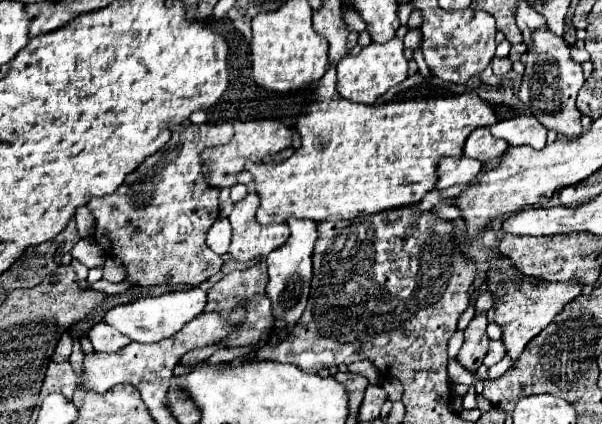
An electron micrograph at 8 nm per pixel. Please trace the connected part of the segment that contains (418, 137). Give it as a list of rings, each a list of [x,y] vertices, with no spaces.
[[[330,65],[330,69],[324,73],[324,77],[316,83],[312,83],[310,87],[316,89],[314,95],[314,103],[308,105],[306,113],[298,119],[296,129],[302,137],[302,145],[300,149],[294,151],[294,155],[278,165],[266,165],[266,163],[246,163],[246,171],[252,173],[254,177],[254,189],[260,195],[260,207],[256,211],[256,219],[260,225],[268,225],[268,223],[286,223],[286,219],[290,217],[304,217],[304,219],[312,219],[312,221],[344,221],[344,219],[354,219],[360,215],[372,215],[372,213],[380,213],[384,209],[392,209],[392,207],[402,207],[402,205],[410,205],[410,203],[418,203],[430,189],[434,189],[436,185],[436,163],[440,157],[460,157],[462,155],[462,147],[466,137],[476,129],[476,127],[490,127],[496,123],[496,115],[494,109],[482,101],[476,93],[468,95],[448,95],[448,97],[436,97],[436,99],[416,99],[416,101],[400,101],[400,103],[380,103],[380,105],[358,105],[352,101],[341,99],[336,91],[337,72],[336,67]]]

